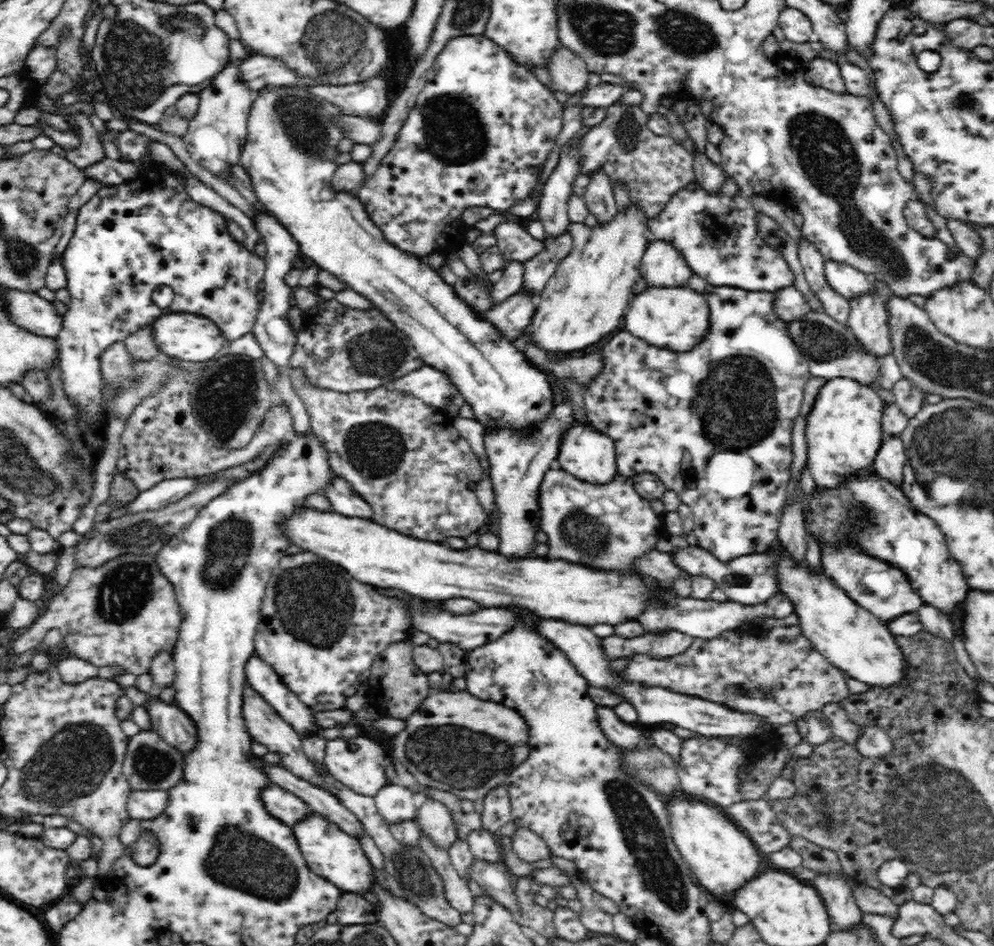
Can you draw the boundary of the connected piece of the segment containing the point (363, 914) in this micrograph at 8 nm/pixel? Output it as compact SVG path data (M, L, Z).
M342 893L335 910L337 922L346 926L351 924L372 924L379 920L377 907L359 894Z

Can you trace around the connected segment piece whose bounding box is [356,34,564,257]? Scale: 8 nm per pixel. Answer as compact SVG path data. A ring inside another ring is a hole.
M486 34L455 36L428 70L426 86L404 120L394 147L356 196L388 241L426 257L443 248L447 234L467 229L461 220L466 208L484 206L496 213L508 211L537 190L548 154L562 130L563 109L548 86Z

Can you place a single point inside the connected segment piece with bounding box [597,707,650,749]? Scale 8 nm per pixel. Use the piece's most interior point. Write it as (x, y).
(627, 736)

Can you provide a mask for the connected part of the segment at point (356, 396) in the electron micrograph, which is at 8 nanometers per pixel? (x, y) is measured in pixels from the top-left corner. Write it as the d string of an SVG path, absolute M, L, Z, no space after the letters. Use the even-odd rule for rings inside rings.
M288 367L286 371L291 379L292 387L302 399L309 416L310 424L312 424L312 429L314 429L314 434L317 434L318 441L322 442L322 446L325 446L326 451L328 451L332 470L338 477L346 480L351 485L351 488L372 507L372 520L374 522L390 527L392 530L401 531L402 534L412 535L414 538L428 539L428 541L439 543L443 542L449 536L458 536L466 539L470 534L480 533L484 530L487 514L482 505L480 505L475 490L468 489L470 482L477 483L481 479L482 466L480 466L480 461L469 445L469 442L461 436L459 430L451 422L450 413L447 410L429 406L428 403L422 401L422 398L418 398L414 394L398 393L398 390L389 385L379 386L370 390L357 390L343 393L318 388L313 384L309 384L303 370L299 368Z

